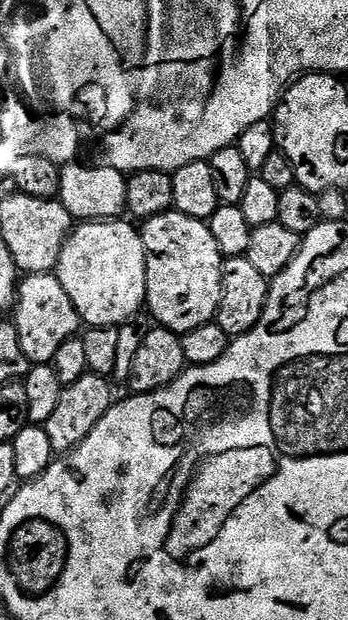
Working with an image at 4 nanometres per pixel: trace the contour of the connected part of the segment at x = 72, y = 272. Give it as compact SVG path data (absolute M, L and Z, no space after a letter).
M126 220L83 222L71 229L56 271L64 292L87 327L119 327L133 319L146 301L146 253L139 227Z

